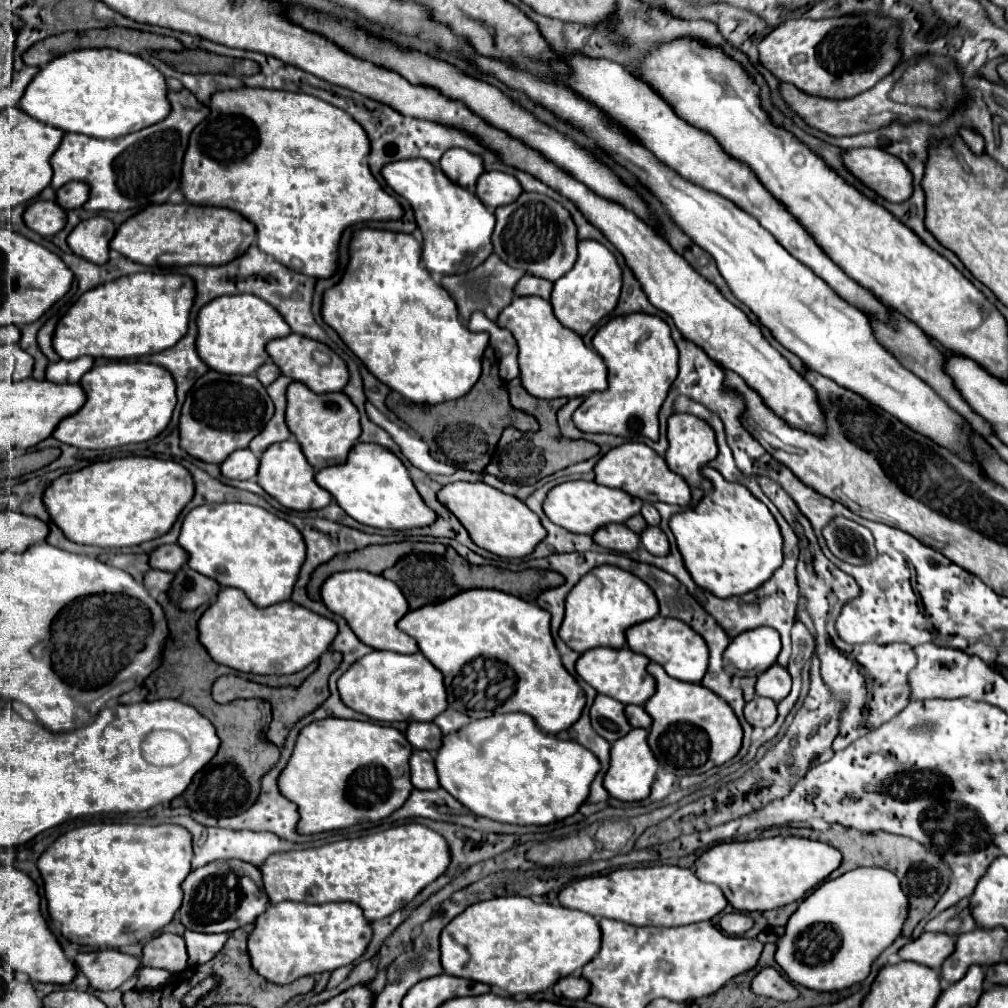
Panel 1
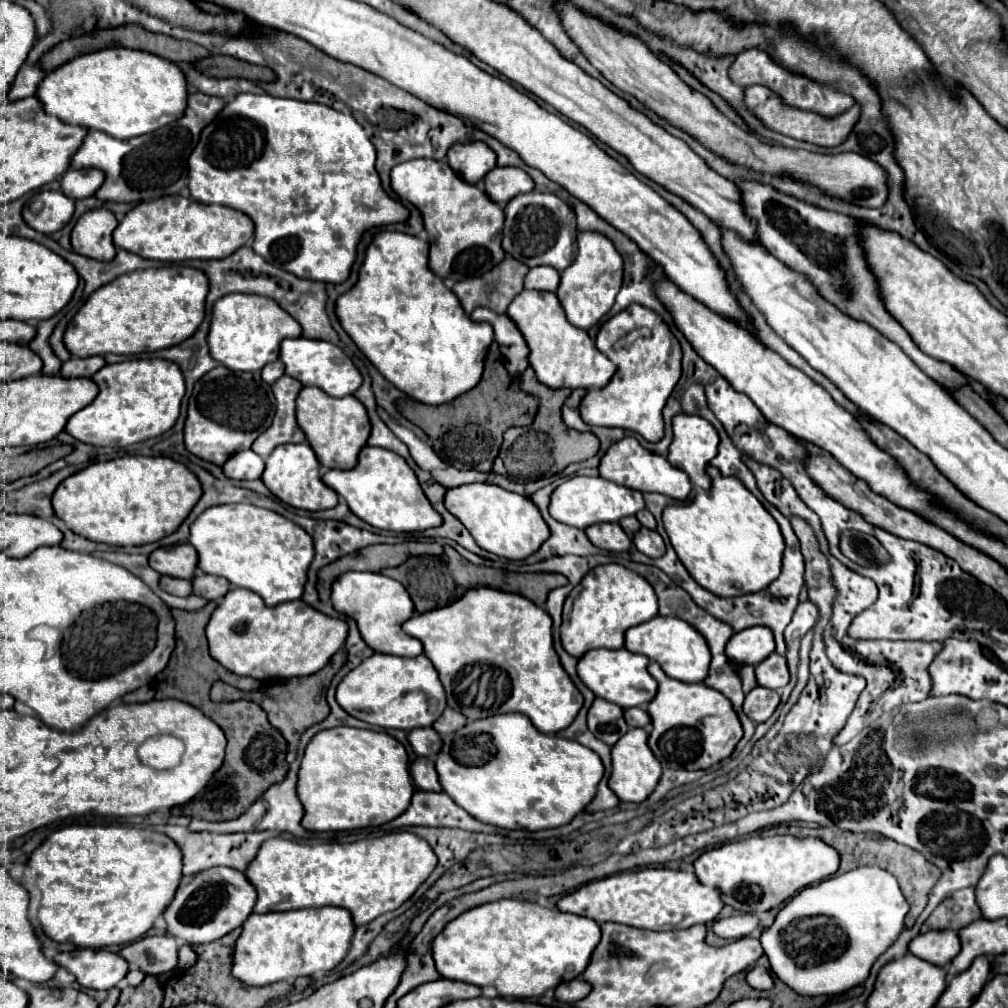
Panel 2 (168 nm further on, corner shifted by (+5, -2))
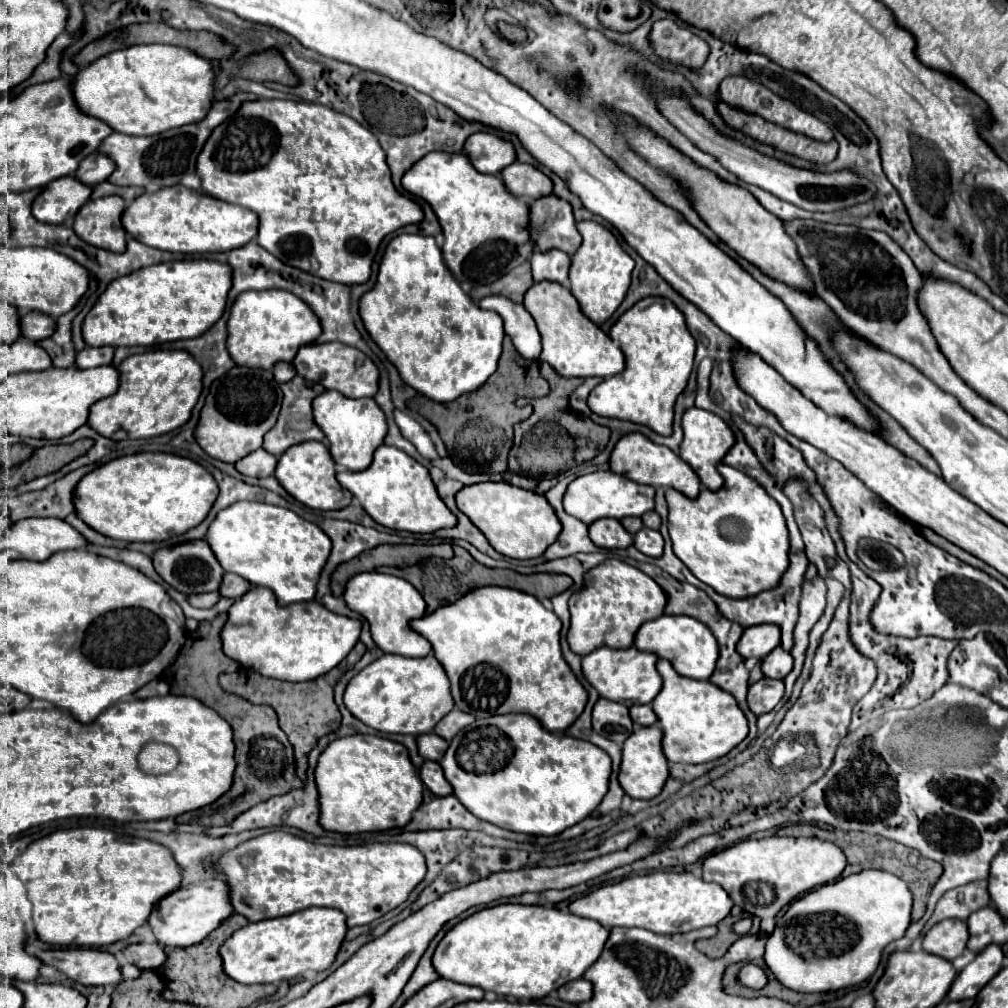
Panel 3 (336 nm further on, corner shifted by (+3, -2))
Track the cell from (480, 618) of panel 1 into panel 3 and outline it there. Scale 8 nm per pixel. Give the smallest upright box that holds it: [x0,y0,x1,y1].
[411,587,587,741]

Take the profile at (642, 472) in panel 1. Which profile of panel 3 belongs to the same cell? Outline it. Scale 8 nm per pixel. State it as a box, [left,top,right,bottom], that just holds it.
[611,433,701,497]

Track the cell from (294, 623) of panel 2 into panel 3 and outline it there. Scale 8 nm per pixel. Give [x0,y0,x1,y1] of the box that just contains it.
[221,587,359,681]

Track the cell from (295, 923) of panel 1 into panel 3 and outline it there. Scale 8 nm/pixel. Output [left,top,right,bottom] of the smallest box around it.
[219,907,345,983]

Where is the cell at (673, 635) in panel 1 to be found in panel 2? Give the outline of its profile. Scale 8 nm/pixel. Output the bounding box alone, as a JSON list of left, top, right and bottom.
[625,617,711,683]

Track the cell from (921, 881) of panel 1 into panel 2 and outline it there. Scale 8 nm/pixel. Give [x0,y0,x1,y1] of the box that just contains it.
[769,827,941,929]

